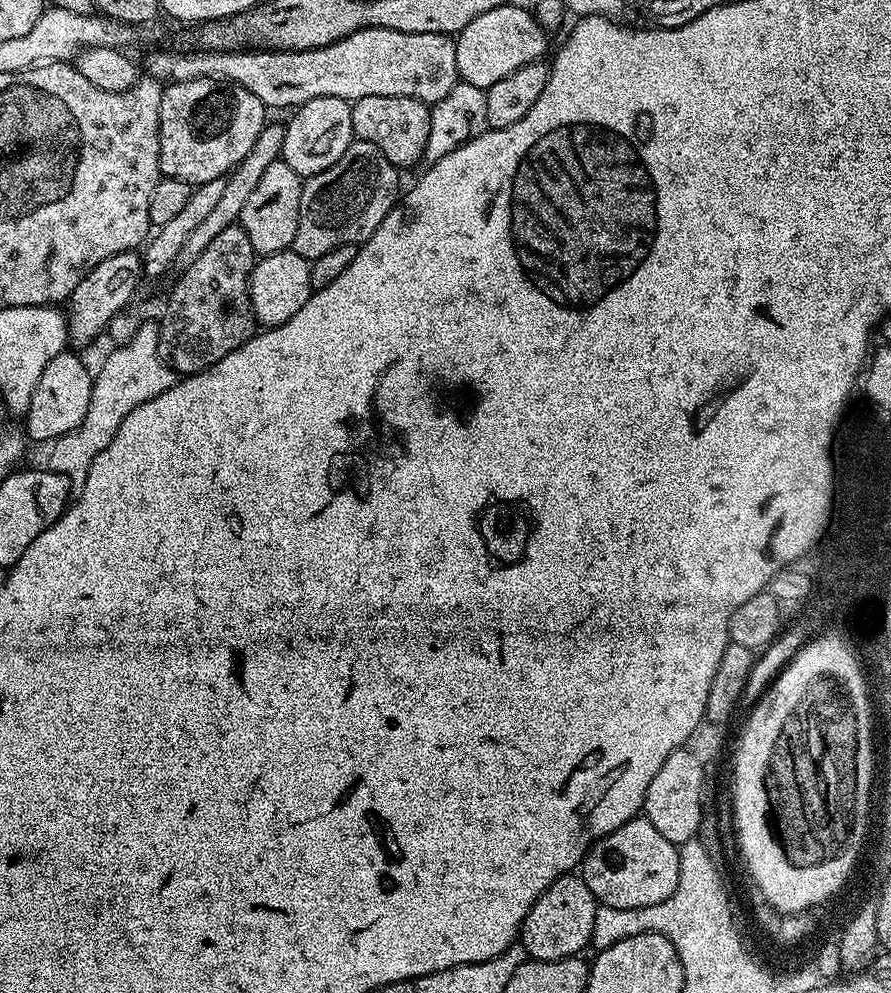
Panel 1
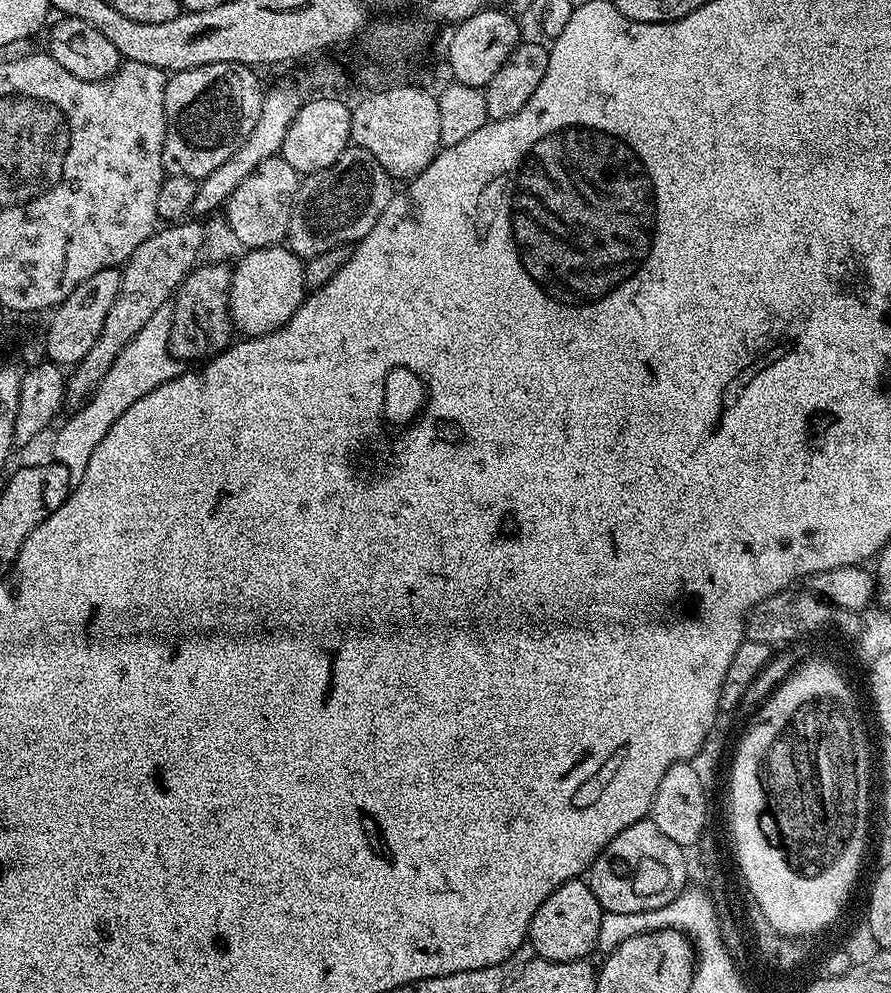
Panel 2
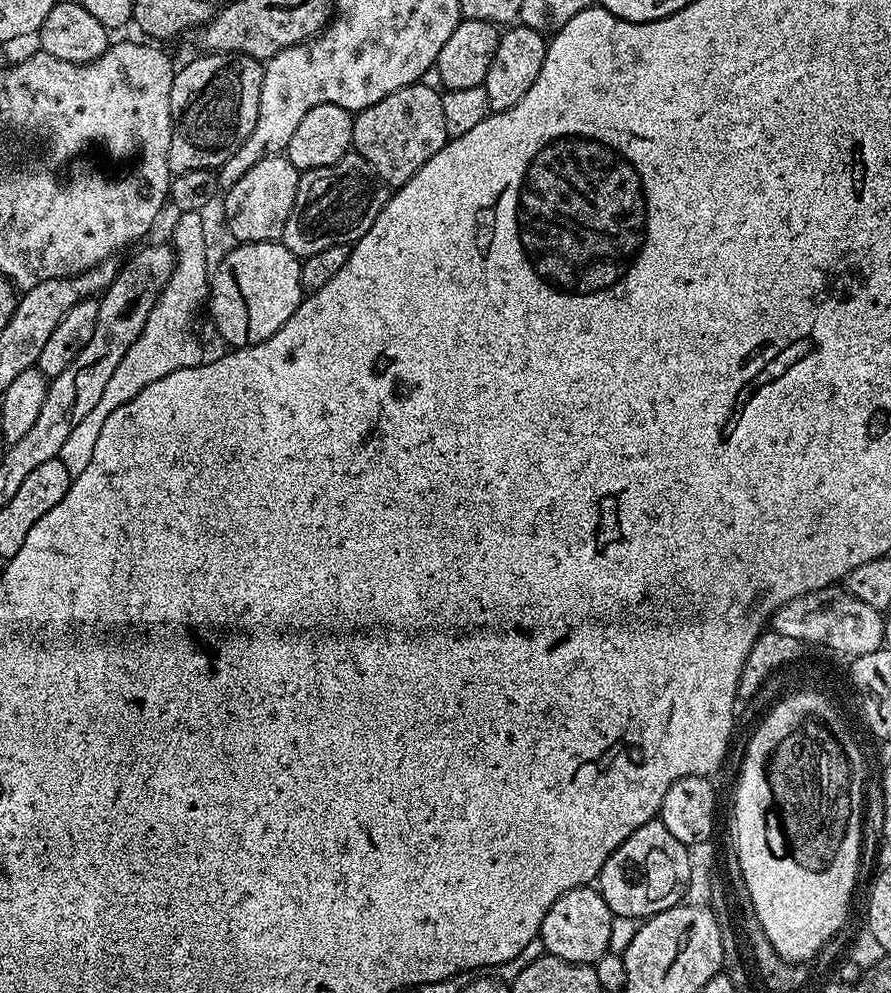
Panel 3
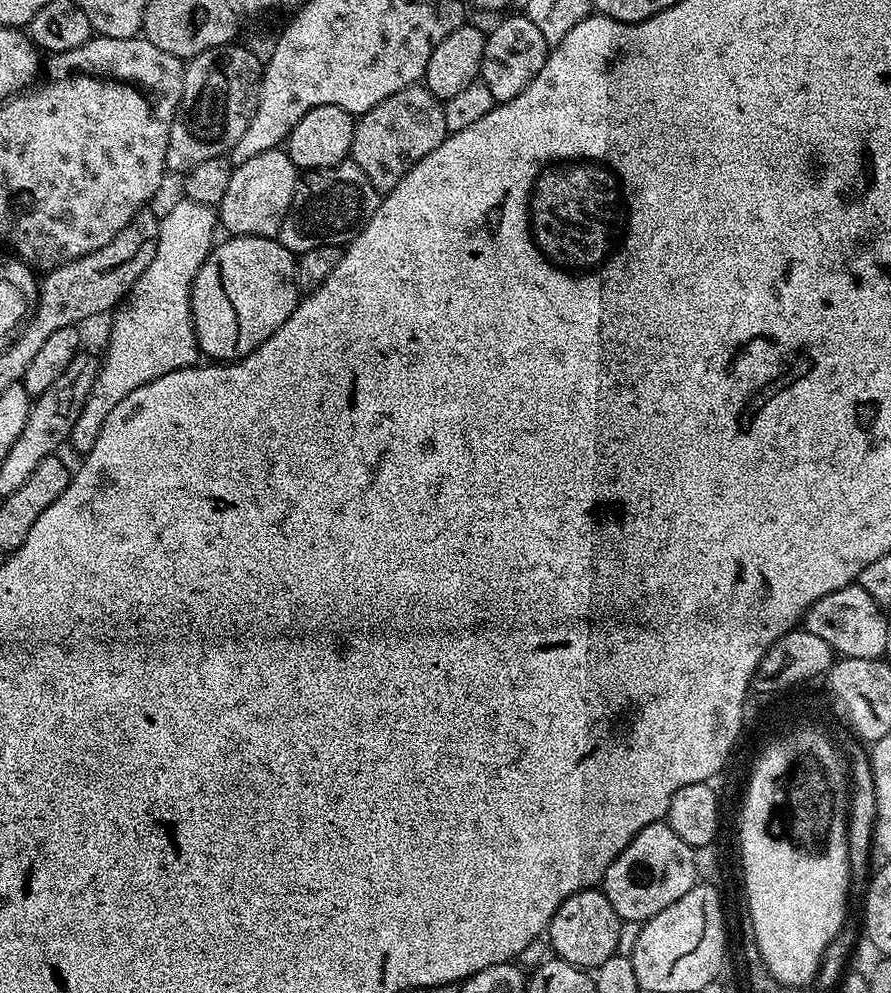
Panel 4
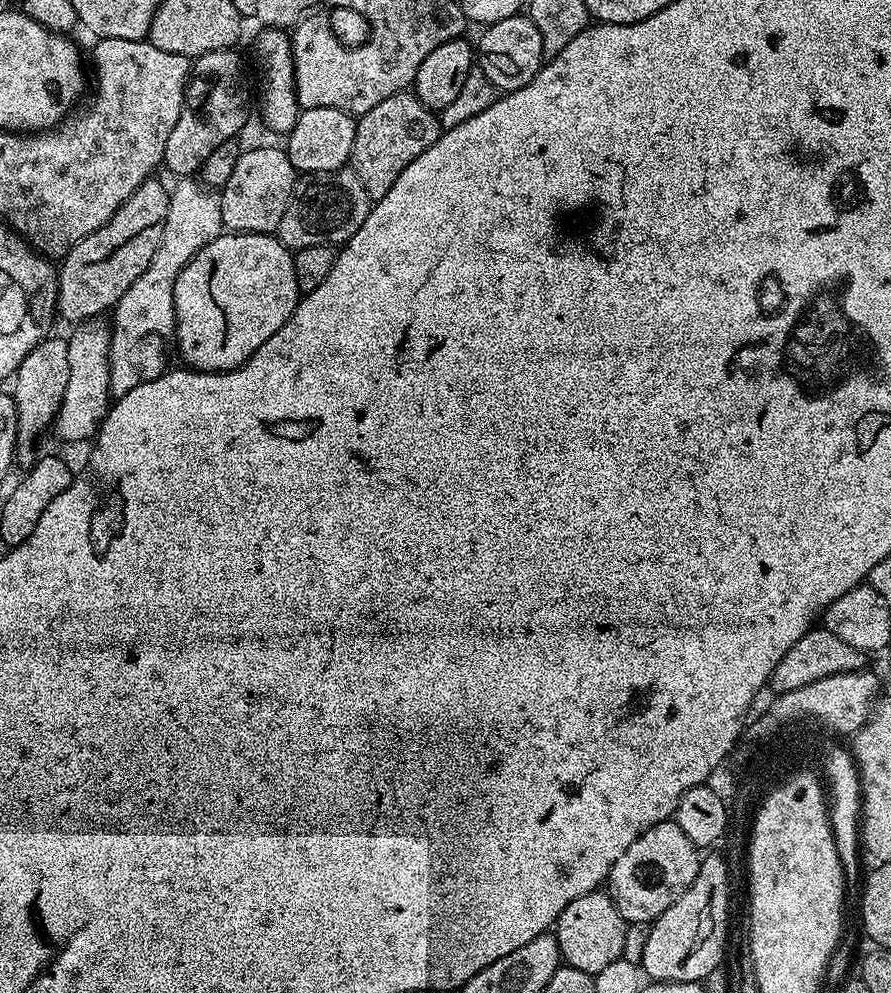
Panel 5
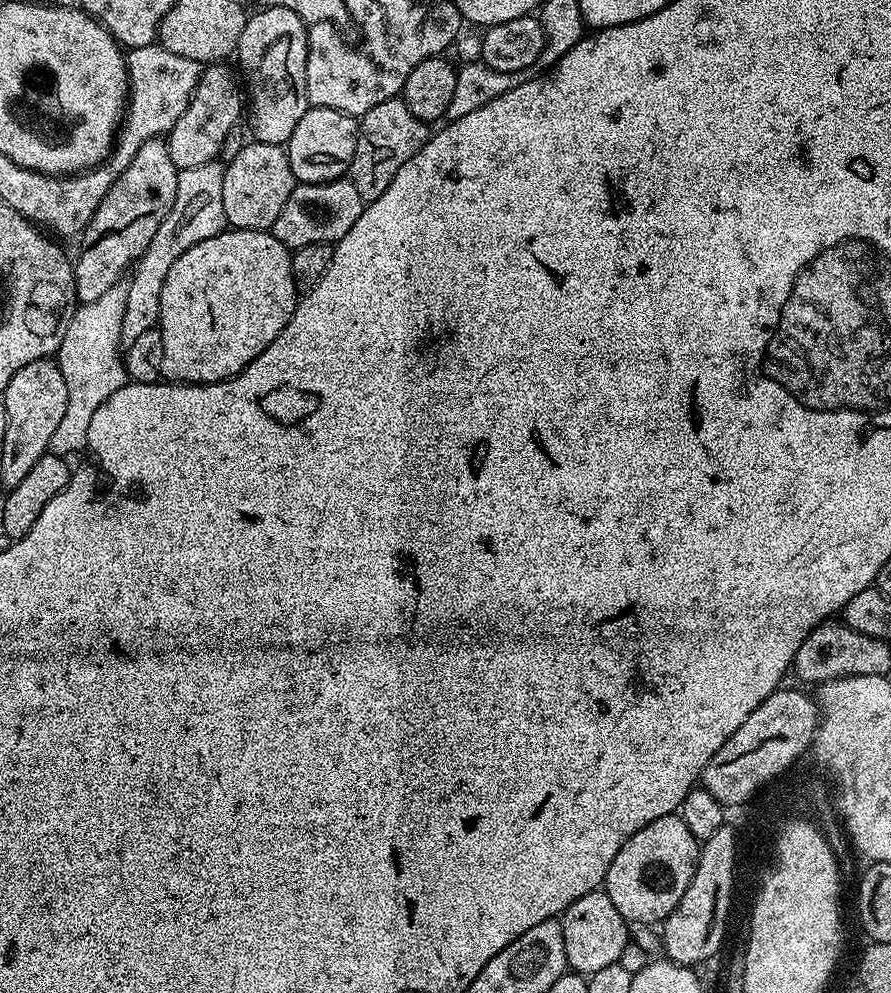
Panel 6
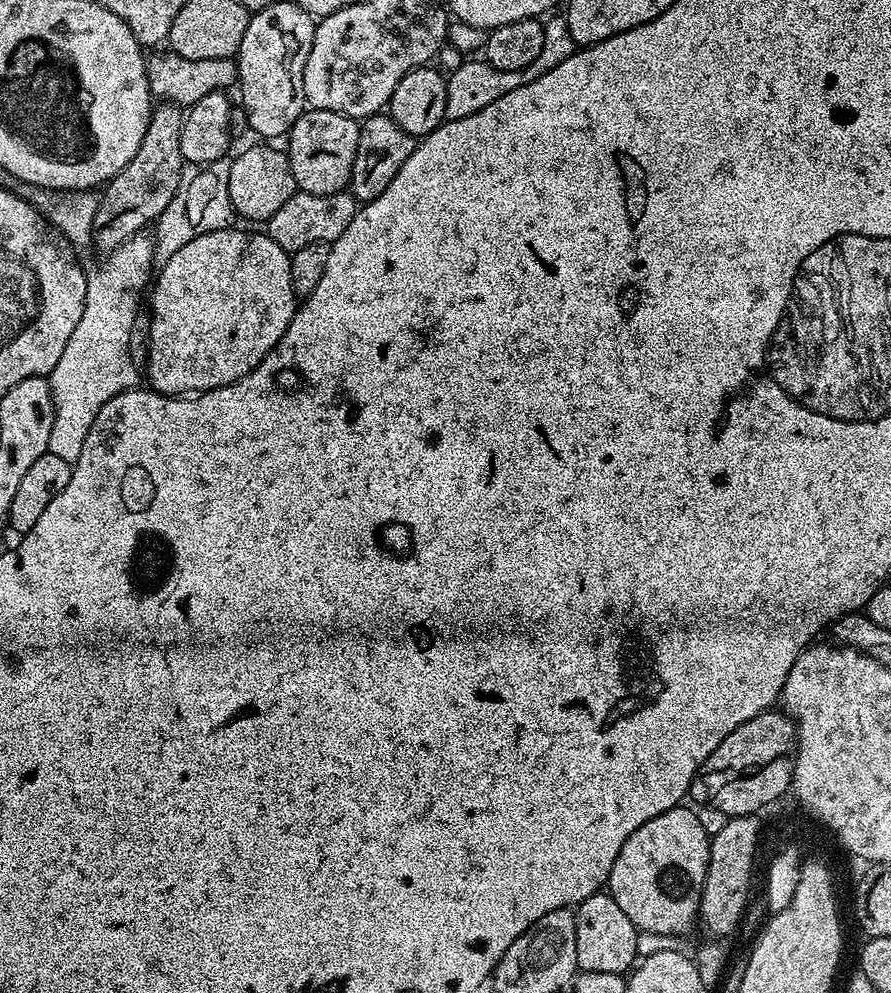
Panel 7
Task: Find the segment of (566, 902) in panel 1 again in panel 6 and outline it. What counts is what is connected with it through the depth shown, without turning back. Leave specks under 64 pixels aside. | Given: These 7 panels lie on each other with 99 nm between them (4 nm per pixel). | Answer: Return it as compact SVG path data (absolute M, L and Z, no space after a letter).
M597 890L578 898L562 913L560 920L562 938L566 938L566 958L568 967L576 974L591 974L620 963L622 950L630 943L630 925L627 920L614 910L614 902L610 902L608 893Z

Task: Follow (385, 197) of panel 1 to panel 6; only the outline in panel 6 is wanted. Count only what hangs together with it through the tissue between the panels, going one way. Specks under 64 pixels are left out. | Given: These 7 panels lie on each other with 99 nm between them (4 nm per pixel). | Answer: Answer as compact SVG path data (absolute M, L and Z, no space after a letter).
M341 178L321 184L297 183L290 198L286 198L286 206L282 206L282 214L278 214L270 231L289 250L315 244L335 245L346 234L346 230L350 230L350 226L358 222L365 207L364 199L360 197L358 190L354 190L351 179Z

